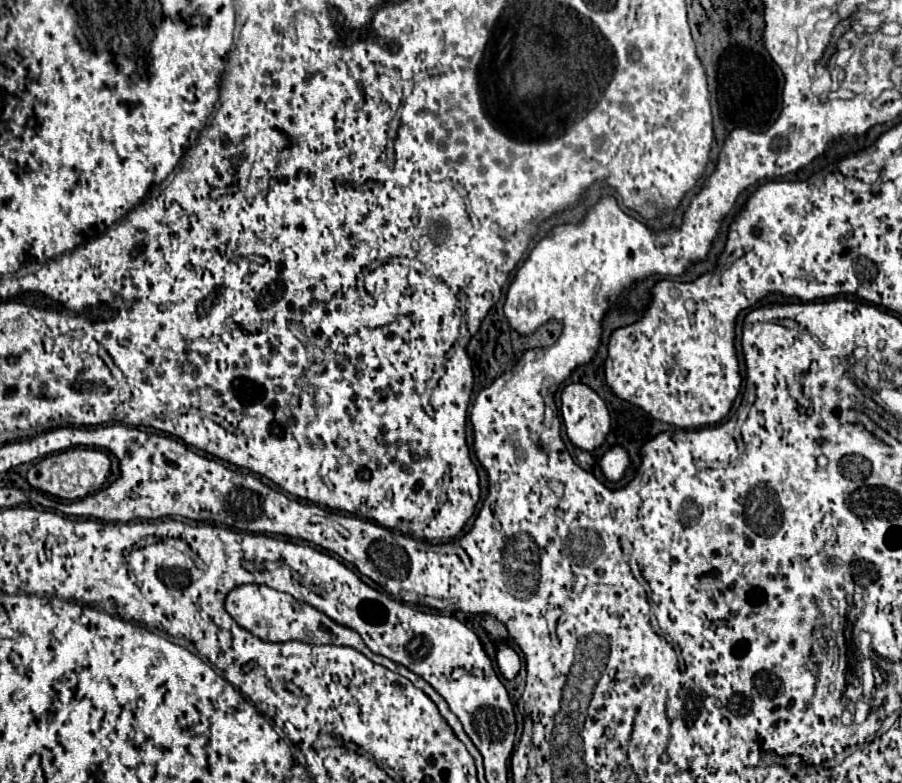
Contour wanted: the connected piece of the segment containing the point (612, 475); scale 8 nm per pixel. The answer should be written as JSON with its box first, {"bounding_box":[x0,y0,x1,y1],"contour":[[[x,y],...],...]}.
{"bounding_box":[600,446,630,480],"contour":[[[618,446],[610,448],[602,456],[602,462],[600,462],[600,466],[602,466],[602,470],[604,470],[604,474],[606,474],[608,480],[620,480],[624,476],[624,472],[626,472],[628,464],[630,464],[630,460],[628,460],[626,450],[622,450]]]}

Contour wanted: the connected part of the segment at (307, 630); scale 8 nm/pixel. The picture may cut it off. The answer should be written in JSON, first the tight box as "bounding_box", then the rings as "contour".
{"bounding_box":[226,584,482,762],"contour":[[[244,584],[244,586],[238,586],[238,588],[234,588],[230,594],[228,594],[228,598],[226,598],[226,610],[228,610],[228,614],[242,626],[242,628],[246,628],[248,632],[252,632],[254,636],[258,636],[260,640],[266,640],[266,642],[288,642],[288,640],[300,640],[300,642],[306,642],[306,644],[334,644],[334,646],[350,646],[350,648],[354,648],[354,650],[358,650],[358,652],[362,652],[366,658],[370,658],[372,662],[376,662],[376,664],[382,664],[382,666],[386,666],[388,670],[392,670],[392,672],[396,672],[396,674],[402,674],[404,678],[408,678],[416,688],[420,688],[436,706],[438,706],[438,710],[440,710],[440,714],[442,714],[442,718],[448,722],[448,726],[452,728],[452,732],[456,734],[456,738],[468,748],[468,752],[472,754],[472,758],[476,760],[476,762],[480,762],[482,760],[482,756],[480,756],[480,752],[474,748],[474,744],[470,742],[470,738],[464,734],[464,730],[462,730],[462,724],[460,724],[460,720],[450,712],[450,708],[448,708],[448,704],[446,704],[446,700],[426,682],[426,680],[422,680],[420,676],[416,676],[414,672],[410,672],[406,666],[402,666],[402,664],[396,664],[396,662],[392,662],[392,660],[388,660],[388,658],[384,658],[384,656],[378,656],[378,654],[374,654],[374,652],[370,652],[368,650],[368,646],[362,642],[362,638],[360,638],[360,634],[358,632],[354,632],[352,628],[346,628],[346,626],[340,626],[340,624],[336,624],[332,618],[328,618],[324,612],[320,612],[320,610],[316,610],[314,606],[310,606],[308,602],[302,602],[302,600],[296,600],[296,598],[292,598],[290,594],[284,594],[284,592],[278,592],[278,590],[274,590],[274,588],[268,588],[268,586],[258,586],[258,584]]]}

